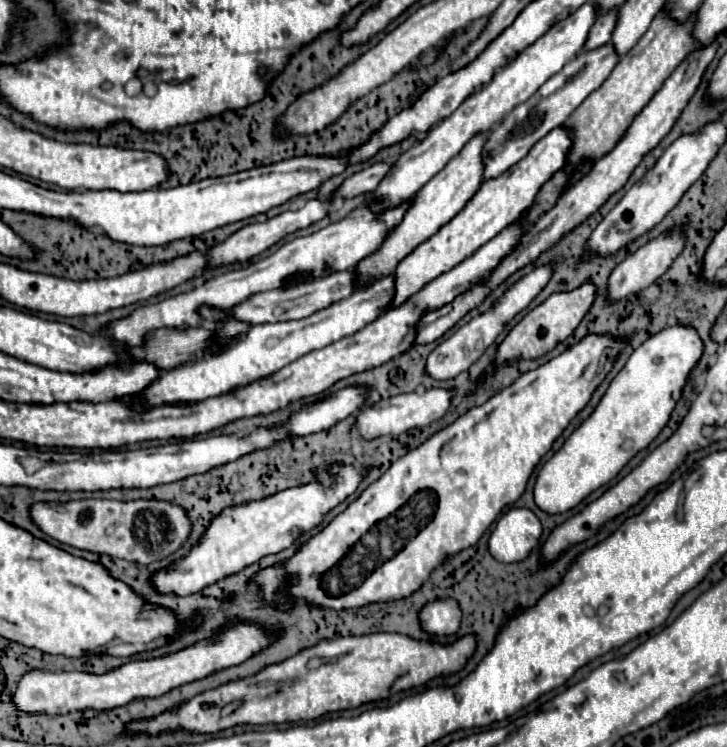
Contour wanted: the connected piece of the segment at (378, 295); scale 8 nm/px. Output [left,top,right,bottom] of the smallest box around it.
[130,276,394,406]

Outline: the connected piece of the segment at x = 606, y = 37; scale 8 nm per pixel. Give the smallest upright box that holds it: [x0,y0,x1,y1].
[584,10,618,52]

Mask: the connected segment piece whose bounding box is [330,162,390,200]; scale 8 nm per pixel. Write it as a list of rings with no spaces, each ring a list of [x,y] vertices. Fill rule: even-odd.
[[[374,164],[374,166],[368,166],[368,168],[364,168],[364,170],[360,170],[360,172],[356,172],[356,174],[352,174],[350,178],[346,178],[344,180],[344,184],[330,196],[330,200],[332,198],[354,198],[354,196],[358,196],[358,194],[368,194],[368,192],[372,192],[378,184],[380,184],[380,180],[386,176],[386,172],[390,170],[390,166],[388,164]]]

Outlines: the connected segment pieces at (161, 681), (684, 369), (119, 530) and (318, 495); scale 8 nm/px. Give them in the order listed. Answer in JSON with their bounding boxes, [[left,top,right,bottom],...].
[[14,624,272,714],[534,326,702,514],[30,500,192,564],[154,466,364,596]]

